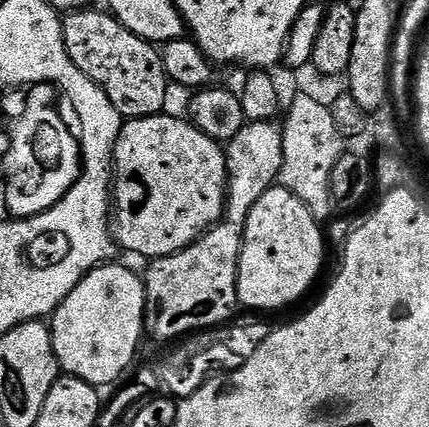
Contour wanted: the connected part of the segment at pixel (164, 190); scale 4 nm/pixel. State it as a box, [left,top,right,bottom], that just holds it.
[111,112,227,260]

